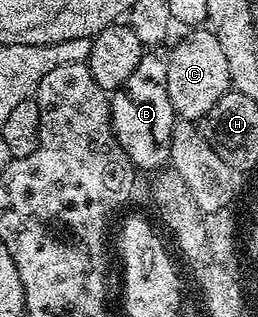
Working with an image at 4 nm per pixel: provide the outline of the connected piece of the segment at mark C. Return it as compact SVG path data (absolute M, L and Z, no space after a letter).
M196 27L188 33L172 49L172 54L167 54L168 70L166 71L166 87L170 91L170 103L173 114L177 118L193 123L199 122L201 117L222 99L222 95L229 92L232 84L230 75L230 63L226 63L226 51L222 51L222 43L218 43L216 34L208 27Z

